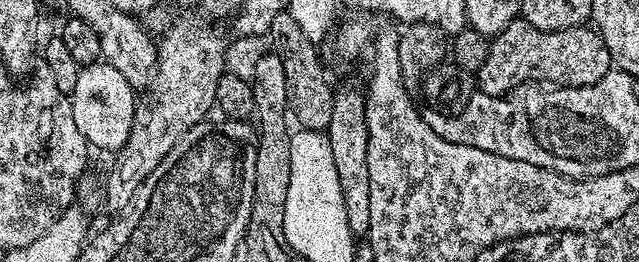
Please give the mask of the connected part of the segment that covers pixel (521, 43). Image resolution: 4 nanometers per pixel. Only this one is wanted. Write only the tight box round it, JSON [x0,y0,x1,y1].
[478,19,613,97]

